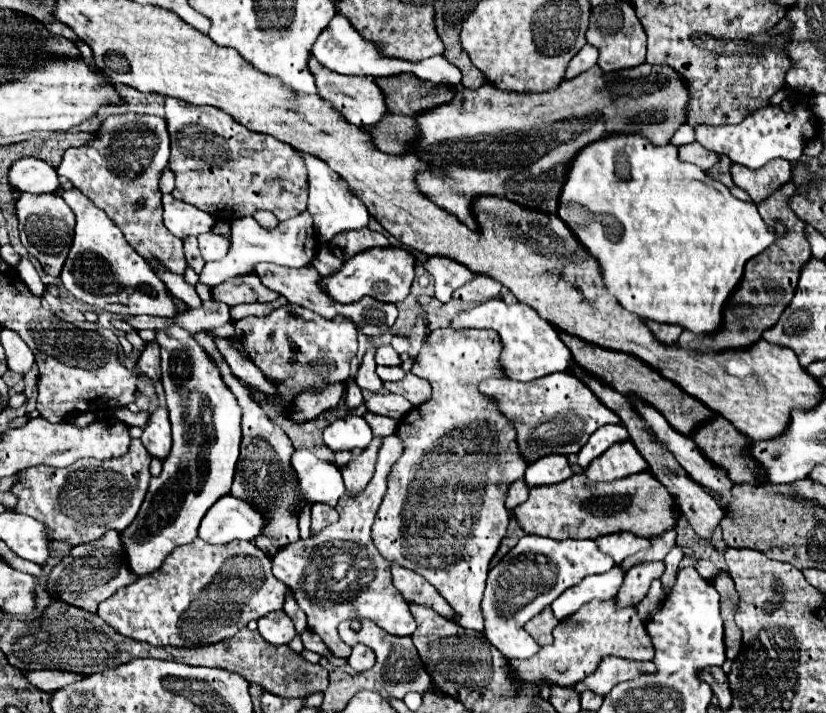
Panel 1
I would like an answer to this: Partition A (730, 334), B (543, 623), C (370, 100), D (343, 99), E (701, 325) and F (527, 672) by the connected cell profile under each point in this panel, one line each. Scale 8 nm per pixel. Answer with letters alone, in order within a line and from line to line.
A
B
C D
E
F

